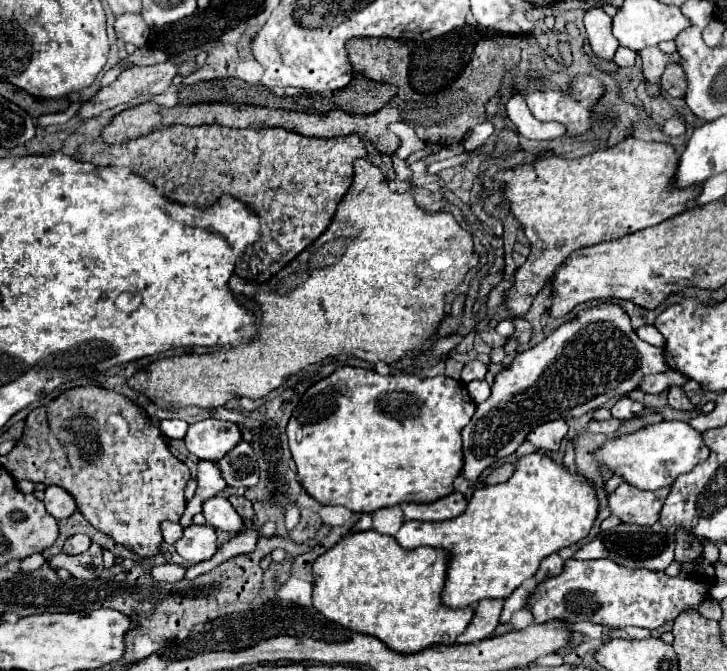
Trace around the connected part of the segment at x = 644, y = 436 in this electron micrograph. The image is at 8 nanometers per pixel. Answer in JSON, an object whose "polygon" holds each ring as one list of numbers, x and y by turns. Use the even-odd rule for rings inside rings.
{"polygon":[[678,420,648,424,632,434,610,438,594,450,594,460,600,466,606,466,624,482,640,490,658,490,662,486,670,486,674,478,690,472,704,458,708,458,708,448,704,446,700,432,694,430,690,424]]}

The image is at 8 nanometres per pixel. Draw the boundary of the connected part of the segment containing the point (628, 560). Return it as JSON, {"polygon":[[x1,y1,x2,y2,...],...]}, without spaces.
{"polygon":[[658,522,654,526,628,526,628,524,618,524,612,530,598,534,592,542,580,546,574,554,574,558,580,560,594,560,594,558,608,558,620,566,628,566,628,568,646,568,652,572,658,570,666,570,670,566,670,562,674,560,674,532,660,526]]}

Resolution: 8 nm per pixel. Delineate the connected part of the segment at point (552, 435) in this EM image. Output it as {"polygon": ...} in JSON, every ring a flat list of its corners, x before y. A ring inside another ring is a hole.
{"polygon":[[552,420,552,422,536,426,536,430,532,430,526,436,526,442,530,442,536,450,554,452,554,450,558,450,566,432,568,432,568,424,564,420]]}

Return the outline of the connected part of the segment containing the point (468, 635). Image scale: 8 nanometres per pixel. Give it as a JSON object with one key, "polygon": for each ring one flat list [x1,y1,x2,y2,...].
{"polygon":[[480,600,474,608,474,616,472,616,468,628,464,630,464,634,458,636,456,642,458,644,468,644,468,642,488,638,500,622,502,604,504,604,502,600]]}

